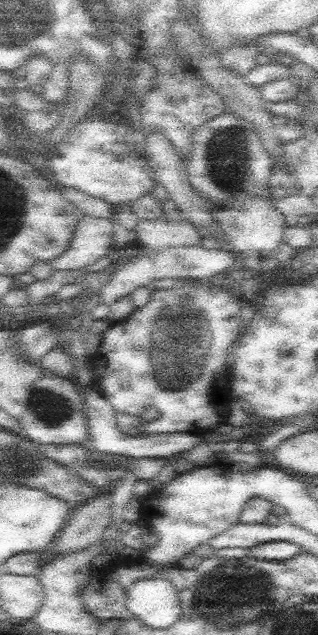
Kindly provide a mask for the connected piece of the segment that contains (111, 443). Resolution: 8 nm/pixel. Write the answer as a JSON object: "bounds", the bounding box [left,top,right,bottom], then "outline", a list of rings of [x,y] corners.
{"bounds":[85,385,206,459],"outline":[[[92,385],[91,389],[85,394],[85,406],[89,421],[89,447],[93,452],[93,456],[97,454],[117,454],[117,456],[131,456],[131,458],[169,459],[181,452],[191,452],[195,446],[206,442],[205,438],[198,432],[147,433],[147,435],[140,434],[139,436],[131,436],[127,432],[123,433],[117,427],[117,420],[114,416],[115,407]]]}

